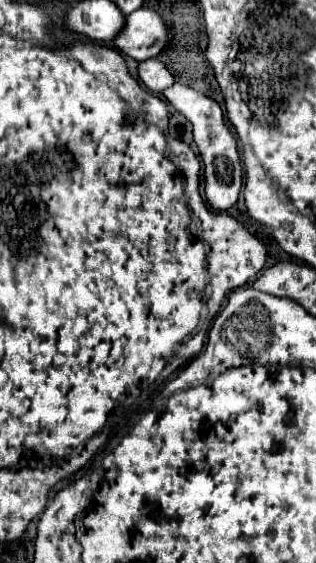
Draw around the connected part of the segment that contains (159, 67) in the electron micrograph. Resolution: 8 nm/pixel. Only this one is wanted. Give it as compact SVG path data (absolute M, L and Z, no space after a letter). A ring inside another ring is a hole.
M155 58L145 60L145 62L139 64L139 78L153 92L163 92L165 88L169 88L175 82L173 74Z

